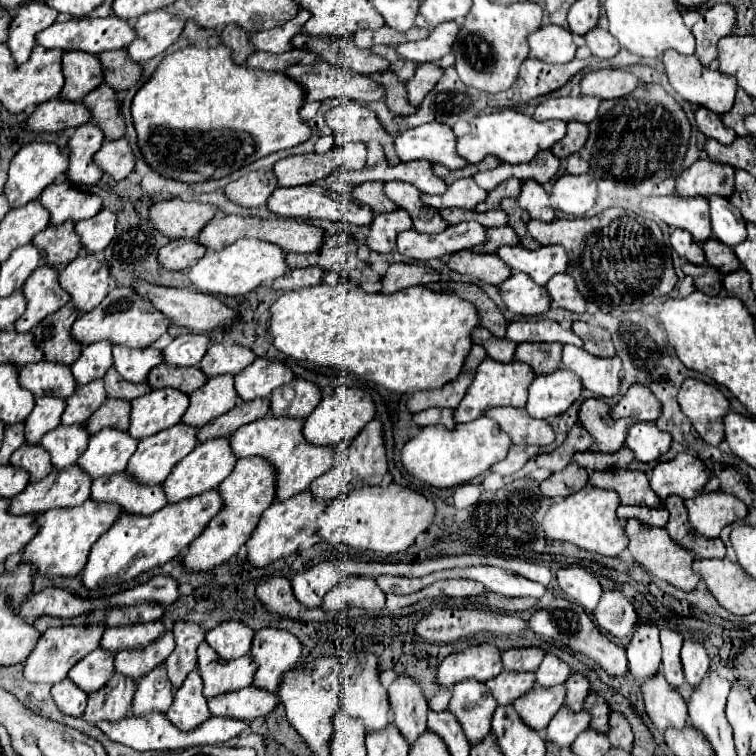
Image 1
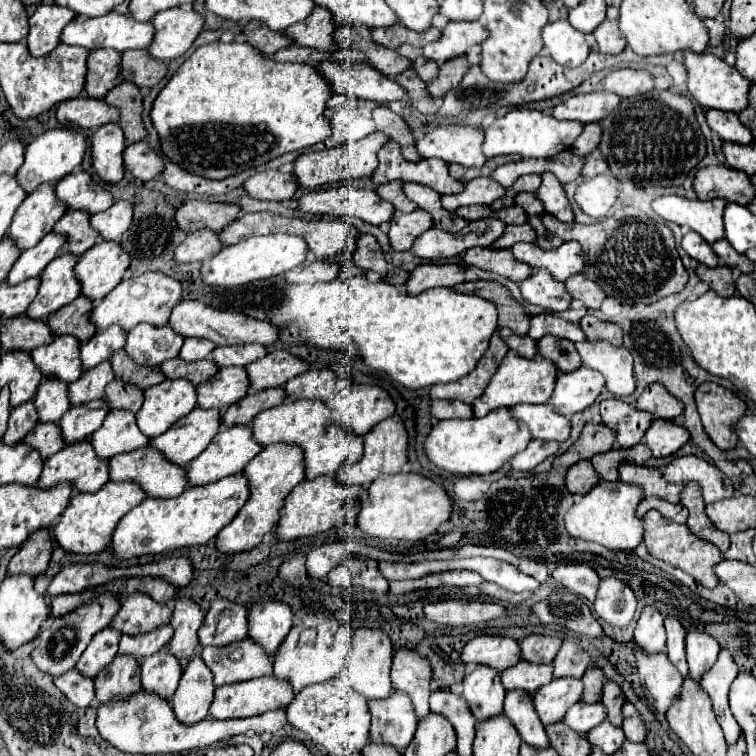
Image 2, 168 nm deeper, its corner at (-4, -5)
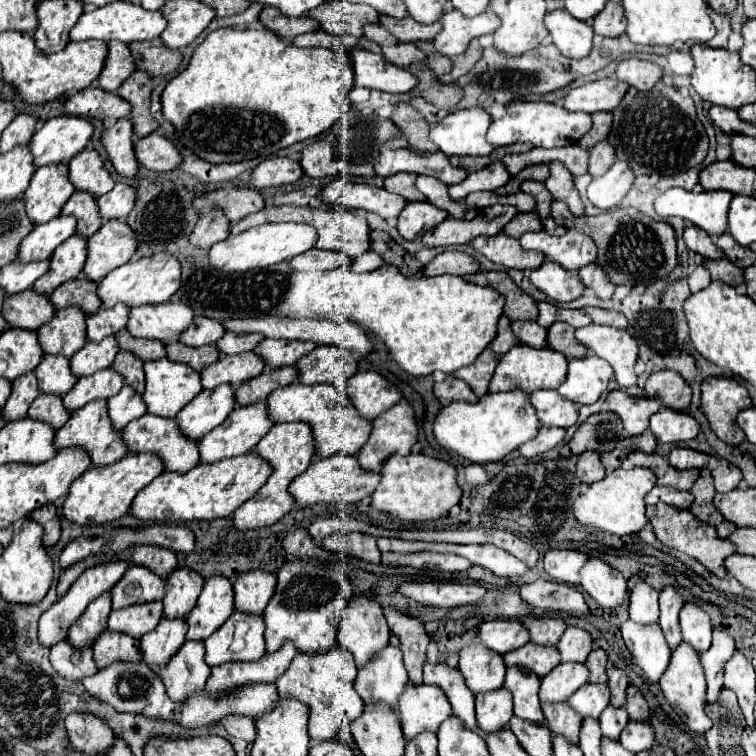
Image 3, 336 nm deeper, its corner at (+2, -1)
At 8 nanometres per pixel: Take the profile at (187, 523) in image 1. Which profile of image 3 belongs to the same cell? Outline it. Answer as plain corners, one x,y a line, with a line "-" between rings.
247,453
211,465
197,465
187,473
161,473
137,493
129,513
139,521
151,519
163,523
225,519
265,485
267,477
271,475
269,469
271,467
261,457

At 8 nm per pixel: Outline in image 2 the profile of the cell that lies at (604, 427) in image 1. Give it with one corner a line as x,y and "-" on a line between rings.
621,399
601,401
601,417
605,425
611,425
617,429
617,443
621,447
633,447
641,443
645,431
655,419
655,415
639,411

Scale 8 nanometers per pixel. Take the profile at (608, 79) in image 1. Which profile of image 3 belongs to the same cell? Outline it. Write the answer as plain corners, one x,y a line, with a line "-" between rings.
625,59
617,65
615,71
615,77
619,81
625,81
627,85
641,91
649,91
661,79
661,75
663,75
661,67
641,59

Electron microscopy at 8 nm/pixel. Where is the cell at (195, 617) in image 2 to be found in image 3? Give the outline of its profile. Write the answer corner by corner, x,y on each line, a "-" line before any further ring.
175,569
171,577
167,577
165,585
165,617
169,619
187,619
193,605
197,605
197,597
201,593
203,579
189,569

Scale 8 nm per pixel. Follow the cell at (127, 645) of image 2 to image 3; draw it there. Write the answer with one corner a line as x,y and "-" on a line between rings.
147,603
147,605
133,605
127,609
117,609
109,615
109,629
115,633
125,633
135,639
141,639
153,627
159,625
163,617
163,603

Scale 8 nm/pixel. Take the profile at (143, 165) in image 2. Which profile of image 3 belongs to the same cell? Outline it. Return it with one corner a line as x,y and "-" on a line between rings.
157,133
135,141
135,157
141,167
151,171
171,171
181,165
181,157
175,145

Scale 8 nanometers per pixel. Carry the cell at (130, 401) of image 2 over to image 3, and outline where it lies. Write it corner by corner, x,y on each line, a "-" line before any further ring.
119,351
117,357
115,357
115,363
113,363
113,371
117,371
123,377
125,385
133,387
135,393
139,393
139,395
143,393
145,377
143,377
143,363
141,363
141,359
137,361
135,355
131,355
127,351

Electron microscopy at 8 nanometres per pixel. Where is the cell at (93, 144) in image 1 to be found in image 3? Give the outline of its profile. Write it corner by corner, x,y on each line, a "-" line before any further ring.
119,119
113,127
105,129
101,143
115,167
123,177
133,177
137,171
137,161
133,155
133,125
129,119

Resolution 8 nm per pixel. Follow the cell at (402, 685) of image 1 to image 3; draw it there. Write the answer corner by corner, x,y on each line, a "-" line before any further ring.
385,609
385,619
391,631
391,645
401,649
403,663
413,685
423,683
423,663
429,637
421,621
399,613
397,609

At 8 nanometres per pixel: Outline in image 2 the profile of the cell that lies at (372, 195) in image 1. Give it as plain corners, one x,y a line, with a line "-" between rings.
391,181
391,183
385,183
385,185
379,185
377,189
379,197
383,197
385,201
393,203
393,207
401,213
411,213
417,209
417,205
413,201
407,199
407,195
403,193
403,181

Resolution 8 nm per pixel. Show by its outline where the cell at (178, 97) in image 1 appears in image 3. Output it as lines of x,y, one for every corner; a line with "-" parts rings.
225,27
211,31
193,51
187,69
167,83
161,93
161,111
173,123
179,143
203,161
213,161
215,165
241,163
275,155
293,143
327,131
339,119
341,107
349,105
351,87
351,65
345,71
343,63
329,49
297,49
267,29

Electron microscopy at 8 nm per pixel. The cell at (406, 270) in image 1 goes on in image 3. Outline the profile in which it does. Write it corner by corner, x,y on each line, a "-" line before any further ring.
445,251
441,255
437,255
433,261
429,261
423,267
423,275
425,277
435,277
435,275
469,275
475,273
479,269
479,261
473,259
467,253
459,253
459,251

